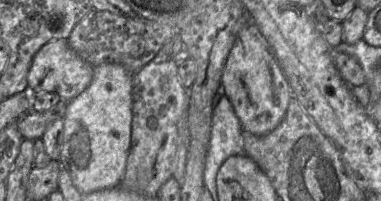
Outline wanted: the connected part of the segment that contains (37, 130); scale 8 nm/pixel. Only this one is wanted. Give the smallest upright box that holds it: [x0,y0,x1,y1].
[17,100,68,139]

